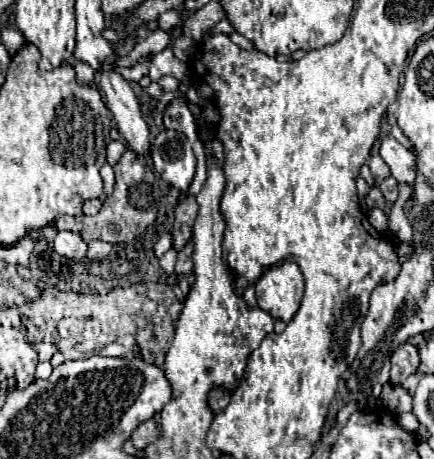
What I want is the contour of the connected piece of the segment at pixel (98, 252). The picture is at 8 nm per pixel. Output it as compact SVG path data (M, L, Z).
M93 240L93 242L89 242L87 244L89 248L87 248L87 258L89 260L103 260L107 254L109 254L109 250L111 250L111 244L107 244L107 242L101 242L101 240Z

